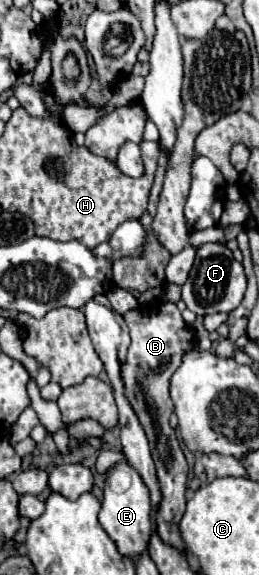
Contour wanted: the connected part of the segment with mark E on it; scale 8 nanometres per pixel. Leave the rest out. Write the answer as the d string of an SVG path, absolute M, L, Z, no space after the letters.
M114 465L106 475L104 487L104 501L100 509L100 525L106 533L116 541L118 551L130 559L136 559L140 553L146 551L148 539L152 533L152 507L148 487L144 485L142 477L130 465Z

